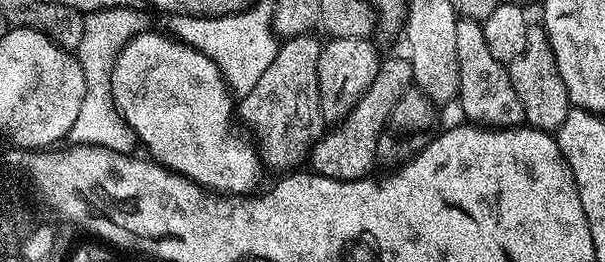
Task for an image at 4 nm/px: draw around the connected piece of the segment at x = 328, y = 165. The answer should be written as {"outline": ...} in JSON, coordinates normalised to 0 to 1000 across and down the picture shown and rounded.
{"outline":[[[633,221],[625,248],[625,275],[602,370],[588,401],[575,447],[564,458],[554,500],[540,496],[532,527],[519,550],[516,580],[517,649],[536,676],[549,676],[562,691],[603,683],[625,622],[625,542],[628,508],[638,485],[648,416],[655,416],[655,385],[668,370],[671,347],[679,344],[684,309],[681,248],[676,221]]]}

